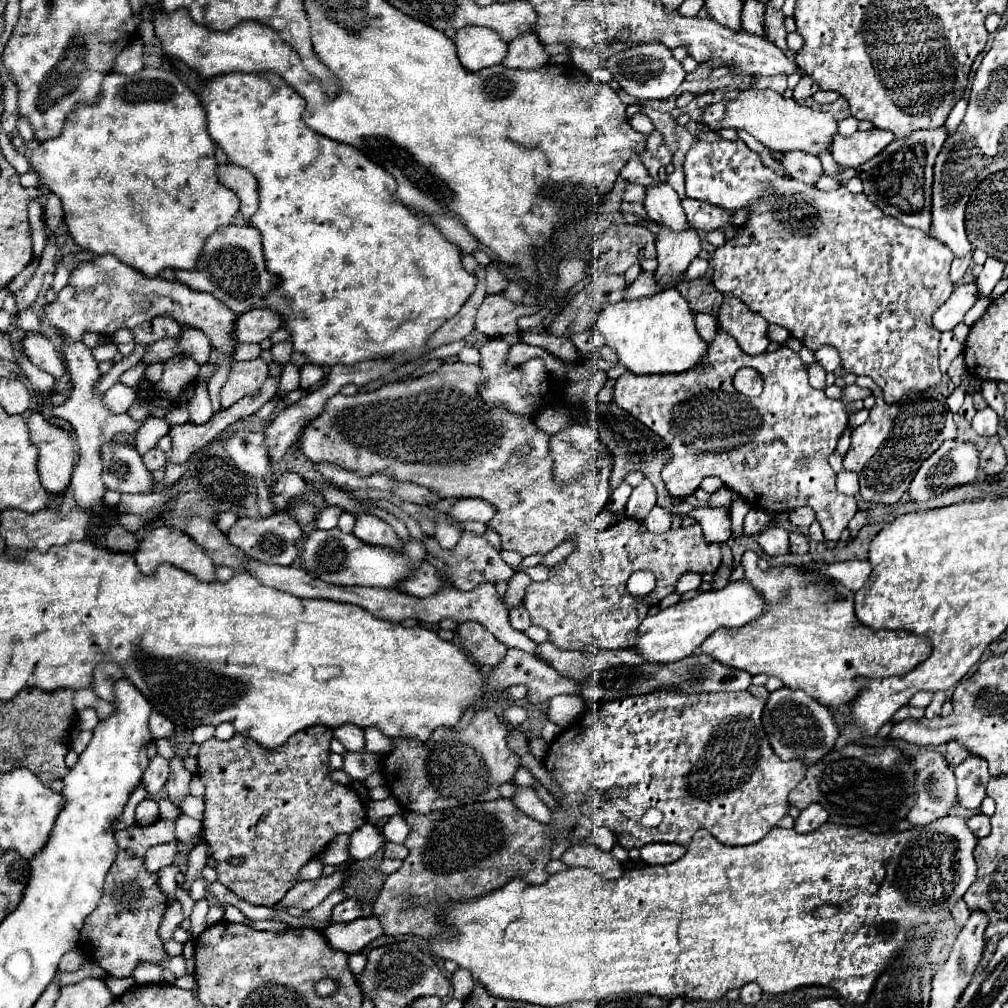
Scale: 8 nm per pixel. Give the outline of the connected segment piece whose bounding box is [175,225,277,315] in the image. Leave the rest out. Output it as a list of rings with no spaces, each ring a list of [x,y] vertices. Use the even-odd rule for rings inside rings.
[[[227,225],[219,227],[205,243],[197,267],[191,271],[175,271],[177,281],[185,283],[193,291],[211,293],[217,301],[241,315],[263,299],[263,295],[277,283],[273,275],[265,271],[265,259],[261,249],[261,233],[255,227]]]

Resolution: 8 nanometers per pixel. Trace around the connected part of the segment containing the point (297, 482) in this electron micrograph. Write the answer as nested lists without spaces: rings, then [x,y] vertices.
[[[285,471],[279,475],[275,483],[275,495],[271,497],[271,501],[277,507],[277,511],[283,511],[285,503],[291,503],[293,499],[297,499],[299,495],[303,495],[303,491],[305,491],[305,481],[297,473]]]

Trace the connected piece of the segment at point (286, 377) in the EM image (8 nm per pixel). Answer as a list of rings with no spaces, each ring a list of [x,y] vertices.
[[[287,363],[283,367],[279,387],[277,387],[277,393],[273,395],[273,399],[279,399],[279,397],[283,397],[283,395],[287,395],[289,391],[295,391],[295,389],[299,389],[299,367]]]

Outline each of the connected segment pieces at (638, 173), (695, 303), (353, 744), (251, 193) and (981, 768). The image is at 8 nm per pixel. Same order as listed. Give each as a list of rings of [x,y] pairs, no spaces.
[[[625,166],[620,171],[620,176],[625,180],[643,186],[652,185],[656,181],[650,177],[648,171],[643,166]]]
[[[697,279],[695,287],[693,287],[693,281],[685,281],[685,283],[679,283],[675,289],[691,303],[691,309],[695,313],[711,313],[713,317],[717,317],[723,295],[713,285],[711,285],[711,291],[709,291],[707,283]]]
[[[345,723],[345,727],[337,727],[337,731],[333,731],[333,737],[339,739],[347,751],[363,751],[365,747],[363,729],[353,727],[349,723]]]
[[[219,165],[217,167],[219,183],[227,189],[235,191],[241,201],[241,215],[249,221],[249,217],[257,211],[257,183],[255,177],[249,175],[243,167],[231,167],[231,165]]]
[[[969,755],[953,771],[955,771],[955,777],[957,777],[959,803],[963,807],[969,807],[969,809],[979,807],[981,801],[987,795],[985,787],[991,779],[991,775],[987,771],[987,763],[983,759],[977,759],[977,755]]]

